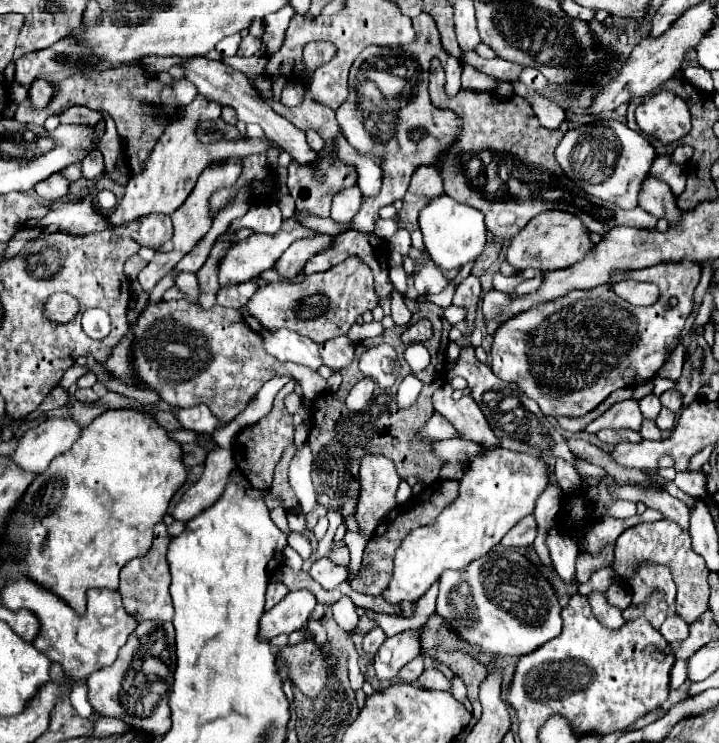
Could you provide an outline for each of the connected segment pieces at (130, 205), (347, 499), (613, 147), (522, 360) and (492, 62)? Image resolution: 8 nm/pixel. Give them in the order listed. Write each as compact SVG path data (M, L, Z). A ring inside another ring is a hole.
M198 94L192 103L184 107L182 117L170 121L170 125L164 129L162 137L158 139L156 147L152 149L150 157L146 159L146 165L142 167L142 171L138 175L132 175L128 185L126 185L126 193L120 201L120 205L116 207L116 211L110 215L110 221L114 225L122 225L128 221L134 221L138 217L150 215L150 213L174 213L190 195L190 191L194 189L194 183L198 179L198 175L214 161L218 159L230 159L230 157L246 157L252 153L266 153L266 149L270 145L276 143L268 143L268 141L242 141L242 139L216 139L210 143L202 143L198 139L198 125L200 121L214 121L220 119L220 111L222 105L217 102L210 101L204 96Z
M416 301L418 315L422 319L428 319L434 327L434 337L428 341L428 351L432 355L430 365L420 373L420 381L424 383L420 397L412 405L412 409L398 409L394 395L374 395L372 401L360 411L350 413L344 405L344 399L348 391L362 379L362 373L358 369L358 361L354 365L344 369L344 381L336 393L330 395L330 401L322 401L318 397L314 401L314 425L308 435L308 443L314 453L314 469L312 469L312 481L316 489L318 503L332 505L332 501L338 499L338 509L344 513L344 523L348 531L358 531L356 519L354 519L354 505L358 497L358 463L366 453L380 453L392 459L398 467L398 473L402 479L410 475L418 475L420 481L432 483L436 479L438 469L444 465L434 453L432 453L432 441L420 441L416 437L418 429L432 417L432 393L446 383L446 345L448 345L448 331L452 325L444 319L444 309L428 303L428 301Z
M598 119L596 123L586 123L570 129L556 147L554 157L566 177L578 183L588 195L614 203L622 209L634 209L638 207L644 177L648 177L650 167L656 159L656 147L638 131L632 131L620 121Z
M684 259L678 263L660 263L646 269L614 273L610 283L588 291L570 291L560 299L518 313L516 317L508 319L494 335L494 345L490 351L492 371L500 379L516 383L530 399L534 399L540 405L544 415L582 417L588 411L596 409L612 391L620 387L636 387L658 373L670 351L678 345L684 321L692 313L694 289L698 285L698 279L700 279L698 261ZM626 279L658 285L660 289L658 301L648 307L636 307L618 297L612 285ZM670 297L678 299L676 307L668 305Z
M464 53L464 61L468 65L472 65L476 71L496 79L496 81L508 81L508 83L514 83L518 79L518 73L522 71L521 65L516 63L510 63L510 61L504 61L500 57L494 57L494 59L482 59L478 57L476 53Z

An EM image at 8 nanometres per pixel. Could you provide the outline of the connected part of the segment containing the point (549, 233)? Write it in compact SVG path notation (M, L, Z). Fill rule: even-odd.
M548 209L548 211L542 211L540 215L536 215L534 219L530 219L530 223L510 241L506 259L518 271L526 269L526 267L532 267L536 271L566 269L566 267L582 261L582 257L586 257L586 253L592 253L594 245L596 243L592 243L590 231L582 225L582 221L578 221L578 217L574 217L574 213Z

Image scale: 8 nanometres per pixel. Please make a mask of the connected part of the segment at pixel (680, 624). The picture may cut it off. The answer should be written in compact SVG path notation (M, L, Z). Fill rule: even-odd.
M670 613L670 615L666 617L666 621L662 623L662 627L660 627L660 633L662 633L662 637L664 637L668 643L678 641L678 639L686 639L686 637L688 637L688 623L686 623L680 615Z

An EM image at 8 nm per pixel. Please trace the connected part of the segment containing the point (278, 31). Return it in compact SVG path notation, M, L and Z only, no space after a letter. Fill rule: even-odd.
M286 5L284 9L280 9L278 13L266 17L266 35L264 35L264 51L266 53L274 53L278 49L278 45L282 45L282 39L284 39L284 33L286 33L286 27L290 23L290 19L296 15L294 7Z

